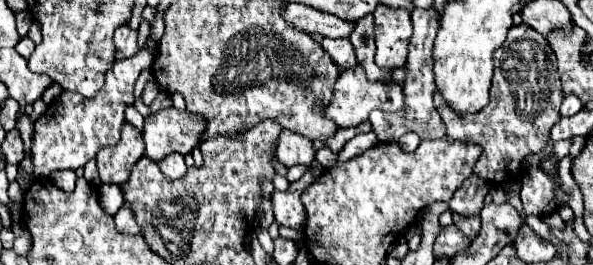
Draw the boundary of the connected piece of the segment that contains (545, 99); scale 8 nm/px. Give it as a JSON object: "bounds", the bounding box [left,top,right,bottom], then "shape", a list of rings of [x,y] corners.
{"bounds":[440,25,560,185],"shape":[[[514,25],[508,31],[504,45],[494,53],[494,77],[490,101],[484,109],[470,115],[460,115],[450,107],[442,107],[440,115],[446,125],[446,137],[468,141],[482,149],[474,165],[474,175],[492,181],[494,185],[516,181],[524,175],[522,159],[538,153],[550,141],[550,129],[560,119],[560,77],[556,71],[556,55],[546,37],[528,25]]]}

